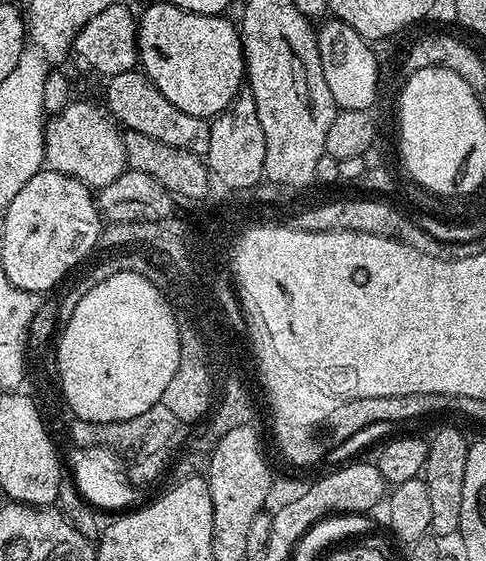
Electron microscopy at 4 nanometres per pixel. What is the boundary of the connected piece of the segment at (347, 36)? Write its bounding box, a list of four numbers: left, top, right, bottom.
[317,18,380,110]

